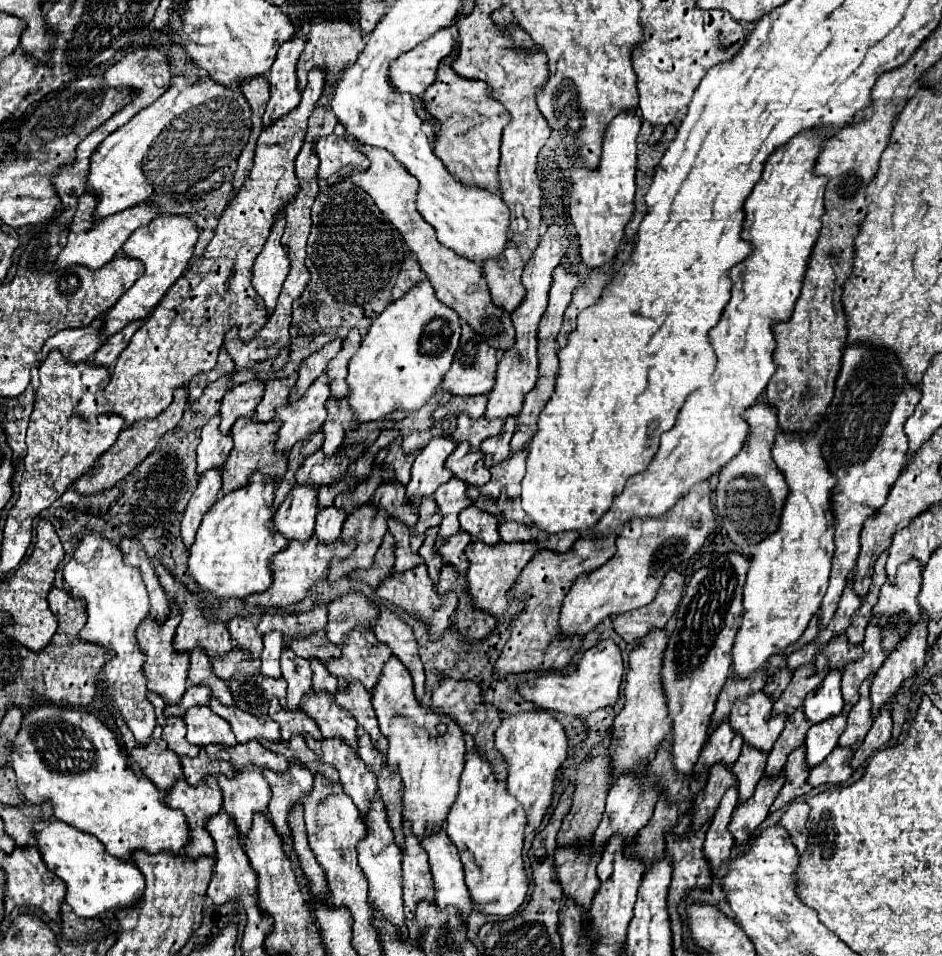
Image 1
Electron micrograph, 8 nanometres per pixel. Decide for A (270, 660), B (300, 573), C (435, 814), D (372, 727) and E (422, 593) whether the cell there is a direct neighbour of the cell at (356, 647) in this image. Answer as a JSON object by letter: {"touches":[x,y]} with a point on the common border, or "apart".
{"A":"apart","B":"apart","C":{"touches":[381,674]},"D":{"touches":[362,684]},"E":"apart"}

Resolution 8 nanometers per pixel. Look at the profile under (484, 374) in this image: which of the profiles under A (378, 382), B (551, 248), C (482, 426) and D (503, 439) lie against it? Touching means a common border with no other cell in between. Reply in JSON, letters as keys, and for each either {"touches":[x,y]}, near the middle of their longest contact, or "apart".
{"A":{"touches":[454,354]},"B":{"touches":[495,375]},"C":"apart","D":"apart"}

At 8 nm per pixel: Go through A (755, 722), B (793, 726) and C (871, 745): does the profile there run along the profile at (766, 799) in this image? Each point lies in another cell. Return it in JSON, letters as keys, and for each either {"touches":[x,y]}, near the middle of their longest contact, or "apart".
{"A":"apart","B":{"touches":[772,777]},"C":"apart"}

